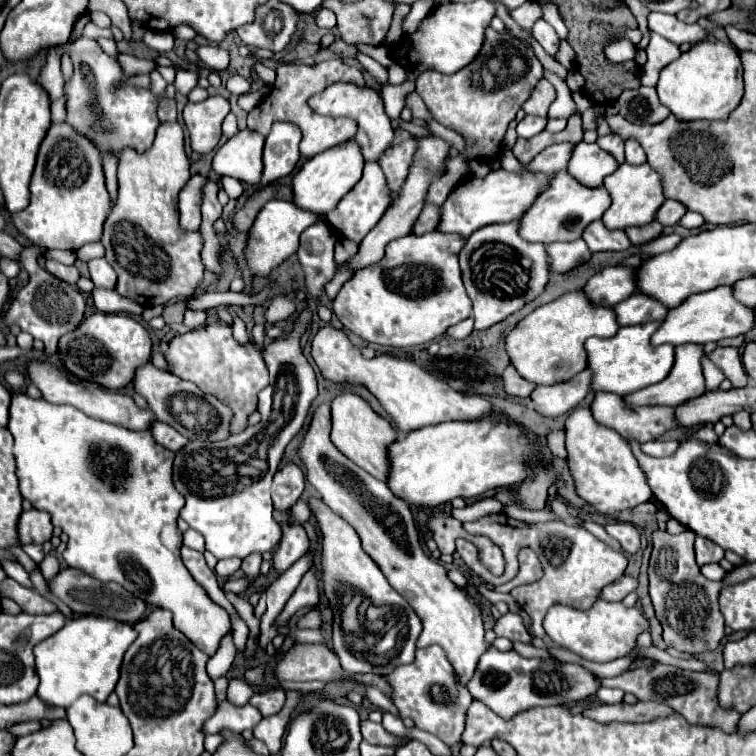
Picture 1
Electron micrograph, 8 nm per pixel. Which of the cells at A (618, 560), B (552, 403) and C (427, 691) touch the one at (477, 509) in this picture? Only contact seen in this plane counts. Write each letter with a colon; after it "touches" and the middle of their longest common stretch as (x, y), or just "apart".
A: touches (482, 516)
B: apart
C: apart

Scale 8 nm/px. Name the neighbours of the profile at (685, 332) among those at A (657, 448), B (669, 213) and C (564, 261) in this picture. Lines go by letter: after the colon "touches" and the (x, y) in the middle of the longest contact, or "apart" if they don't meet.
A: apart
B: apart
C: apart

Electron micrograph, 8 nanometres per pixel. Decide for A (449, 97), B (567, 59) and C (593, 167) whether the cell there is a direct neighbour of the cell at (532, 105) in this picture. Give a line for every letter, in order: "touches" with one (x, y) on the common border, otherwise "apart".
A: touches (532, 92)
B: apart
C: apart

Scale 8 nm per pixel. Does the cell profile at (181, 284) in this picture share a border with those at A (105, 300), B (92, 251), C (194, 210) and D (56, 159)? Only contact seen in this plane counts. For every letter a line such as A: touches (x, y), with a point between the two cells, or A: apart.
A: touches (128, 297)
B: touches (104, 247)
C: touches (179, 211)
D: touches (104, 222)

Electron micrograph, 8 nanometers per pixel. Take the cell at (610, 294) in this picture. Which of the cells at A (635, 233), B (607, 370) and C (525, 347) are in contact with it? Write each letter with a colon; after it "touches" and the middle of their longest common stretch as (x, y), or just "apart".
A: apart
B: apart
C: touches (593, 300)

